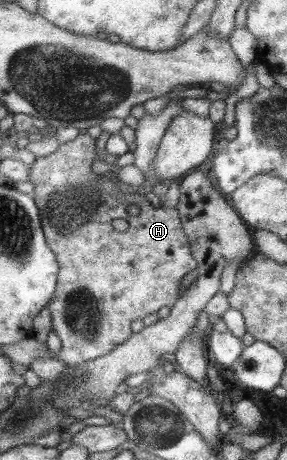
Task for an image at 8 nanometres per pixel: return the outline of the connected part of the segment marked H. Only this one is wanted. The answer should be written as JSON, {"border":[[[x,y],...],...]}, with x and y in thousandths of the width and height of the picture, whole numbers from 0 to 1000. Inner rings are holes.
{"border":[[[307,289],[275,291],[258,304],[216,311],[188,330],[160,339],[129,341],[129,346],[101,359],[98,376],[98,393],[118,400],[122,411],[108,424],[139,463],[139,483],[146,485],[143,493],[150,496],[157,520],[164,522],[167,535],[195,550],[195,565],[206,574],[195,635],[188,635],[188,643],[164,661],[181,689],[181,717],[209,733],[216,748],[199,774],[216,787],[251,796],[296,789],[303,783],[328,783],[345,774],[362,774],[390,763],[404,750],[446,739],[463,728],[460,715],[453,715],[460,698],[495,696],[505,687],[516,687],[516,683],[547,678],[564,665],[599,670],[606,659],[624,650],[620,641],[634,628],[634,604],[686,580],[683,563],[666,550],[662,524],[638,502],[620,459],[610,452],[596,452],[592,457],[568,450],[540,452],[523,446],[505,422],[418,417],[411,411],[415,389],[404,380],[376,380],[376,376],[366,376],[362,389],[355,389],[355,380],[328,376],[321,361],[328,361],[328,348],[334,348],[334,333],[334,302],[310,296]],[[456,443],[474,443],[488,450],[491,459],[484,467],[460,472],[443,463],[439,452]],[[404,474],[432,474],[432,478],[443,478],[449,487],[446,498],[432,502],[404,500],[390,489]]]}

